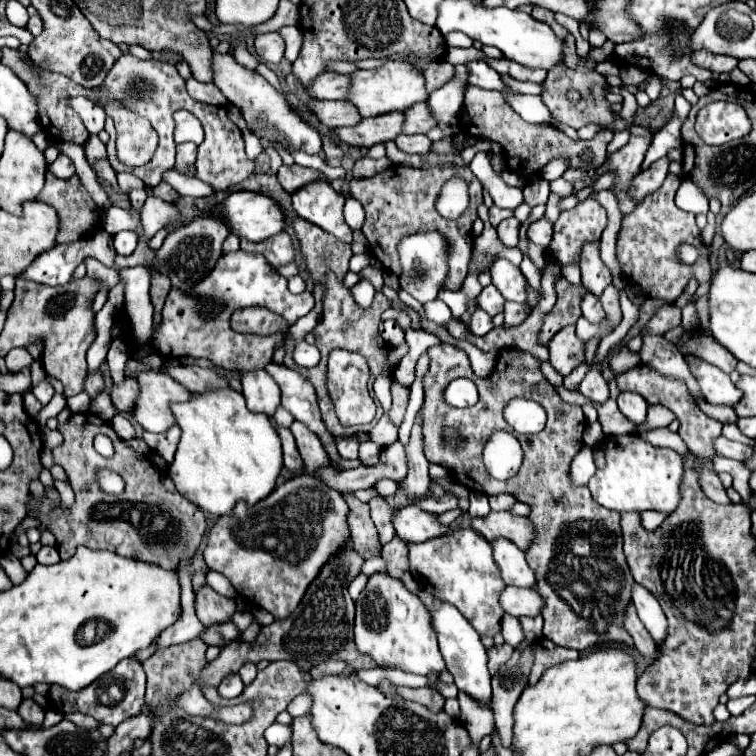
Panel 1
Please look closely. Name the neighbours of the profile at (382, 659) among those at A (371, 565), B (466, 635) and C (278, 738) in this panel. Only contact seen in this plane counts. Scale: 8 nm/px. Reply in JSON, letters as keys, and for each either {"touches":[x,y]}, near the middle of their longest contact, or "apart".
{"A":{"touches":[378,572]},"B":{"touches":[433,629]},"C":"apart"}

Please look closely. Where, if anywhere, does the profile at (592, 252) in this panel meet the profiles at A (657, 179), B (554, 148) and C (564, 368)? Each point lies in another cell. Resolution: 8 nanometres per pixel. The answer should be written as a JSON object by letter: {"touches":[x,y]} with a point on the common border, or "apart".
{"A":"apart","B":"apart","C":"apart"}

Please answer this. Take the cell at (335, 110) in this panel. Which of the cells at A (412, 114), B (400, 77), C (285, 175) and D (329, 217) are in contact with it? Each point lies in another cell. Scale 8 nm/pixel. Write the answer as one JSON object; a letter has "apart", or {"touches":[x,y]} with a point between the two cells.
{"A":"apart","B":{"touches":[354,106]},"C":"apart","D":"apart"}

